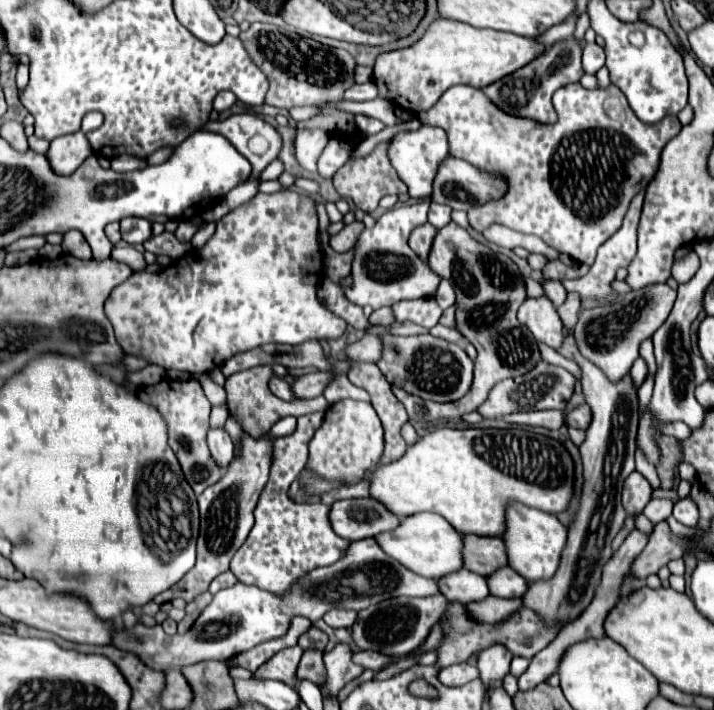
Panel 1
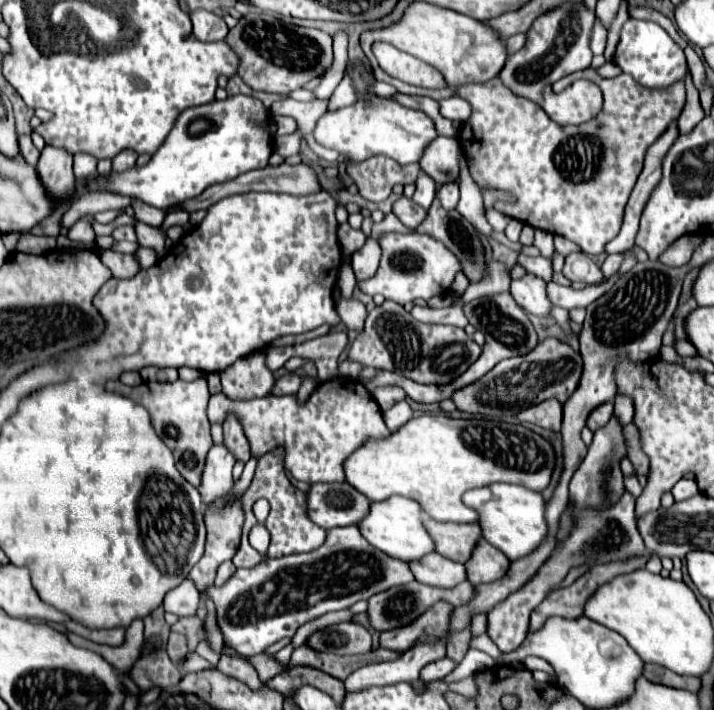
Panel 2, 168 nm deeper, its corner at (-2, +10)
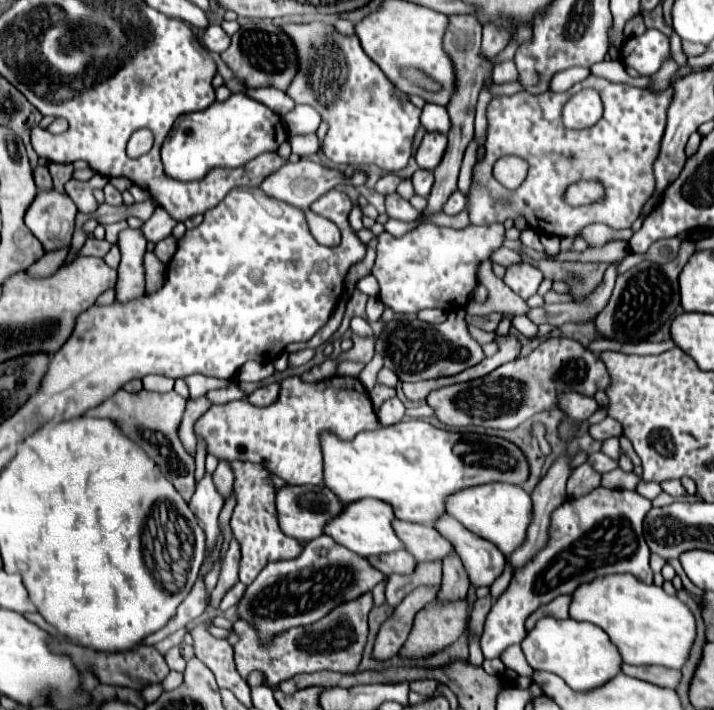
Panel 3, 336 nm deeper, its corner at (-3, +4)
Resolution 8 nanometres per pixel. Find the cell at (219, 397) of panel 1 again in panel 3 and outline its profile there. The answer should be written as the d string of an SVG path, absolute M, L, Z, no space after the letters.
M290 376L280 384L280 398L276 404L256 408L248 400L228 404L214 404L196 422L196 436L204 436L208 454L220 460L256 462L280 476L288 484L324 484L324 460L320 436L324 432L336 434L340 440L352 440L364 430L378 430L380 422L374 412L368 390L358 378L332 376L322 382L302 382Z

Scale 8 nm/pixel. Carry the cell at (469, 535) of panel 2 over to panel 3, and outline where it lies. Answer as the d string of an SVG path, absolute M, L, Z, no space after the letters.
M396 520L396 534L408 546L408 552L418 562L436 562L454 554L454 546L430 524L412 524Z

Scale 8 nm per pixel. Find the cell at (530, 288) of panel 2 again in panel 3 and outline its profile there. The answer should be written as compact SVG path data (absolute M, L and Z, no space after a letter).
M522 262L520 266L510 266L506 270L506 276L504 276L504 282L522 298L522 300L528 300L530 296L534 296L538 292L538 286L542 282L542 272L528 264L528 262Z

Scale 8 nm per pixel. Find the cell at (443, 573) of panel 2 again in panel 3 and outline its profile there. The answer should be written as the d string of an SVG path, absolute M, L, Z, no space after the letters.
M398 552L398 554L384 554L380 558L368 558L372 560L372 566L376 566L384 574L412 574L418 566L418 560L410 552Z

